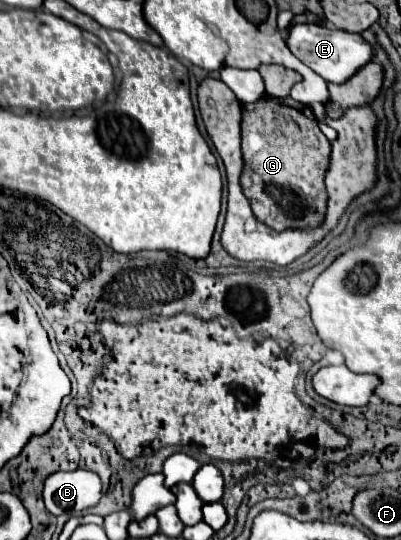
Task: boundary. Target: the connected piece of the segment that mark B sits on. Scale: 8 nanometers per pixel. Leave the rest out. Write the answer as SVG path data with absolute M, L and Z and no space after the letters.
M90 470L56 472L46 478L44 504L54 514L80 514L102 496L100 476Z

